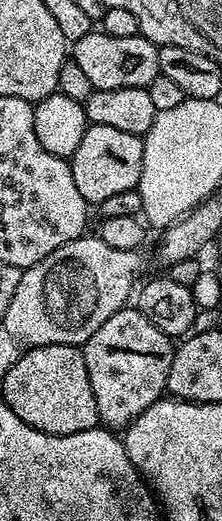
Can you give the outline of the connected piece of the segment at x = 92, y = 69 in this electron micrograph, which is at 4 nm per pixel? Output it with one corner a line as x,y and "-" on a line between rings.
93,28
82,40
71,43
70,58
82,68
93,90
110,88
147,88
160,73
159,46
143,34
110,36
102,28

